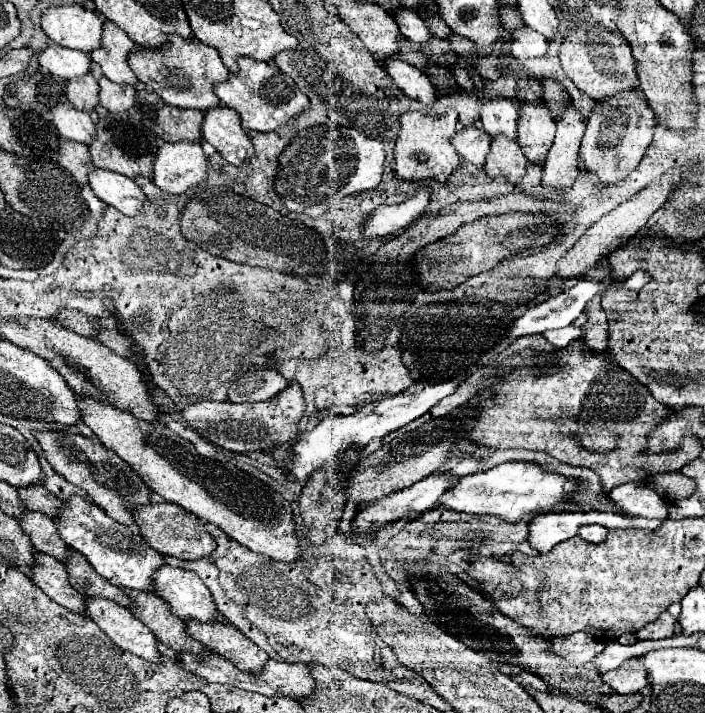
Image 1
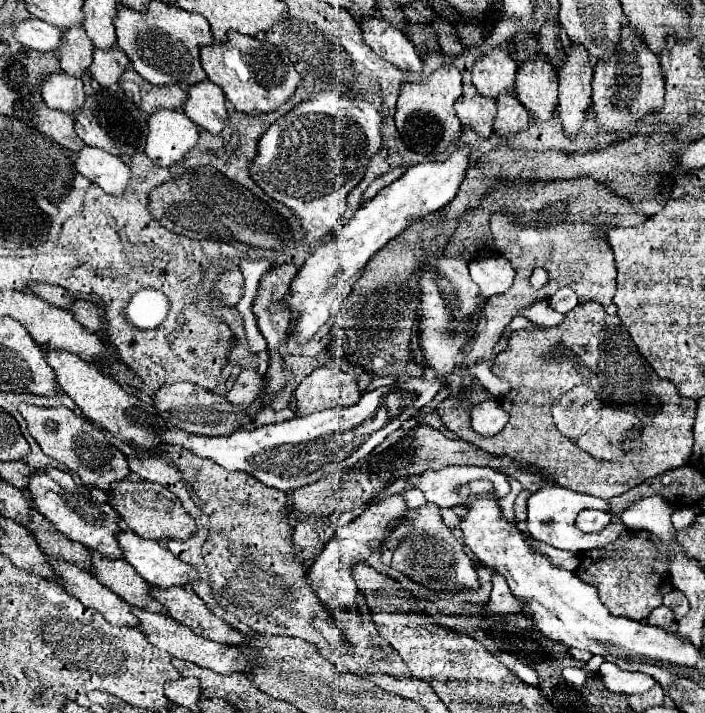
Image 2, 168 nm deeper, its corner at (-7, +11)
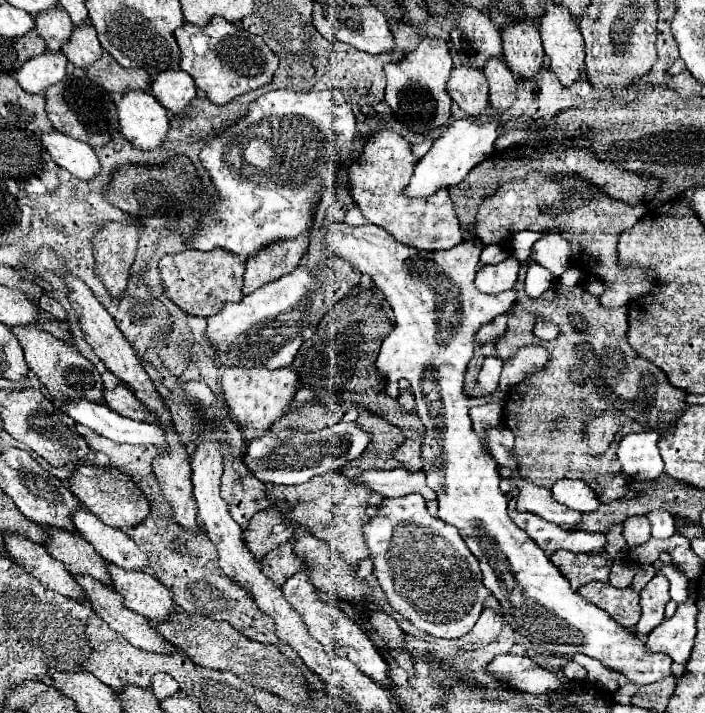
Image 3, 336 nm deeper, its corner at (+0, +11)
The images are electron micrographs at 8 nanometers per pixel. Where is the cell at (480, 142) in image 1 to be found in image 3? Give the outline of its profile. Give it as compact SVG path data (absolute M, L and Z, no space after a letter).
M458 66L452 70L446 90L470 118L476 118L488 106L488 84L482 72L472 72L470 68Z

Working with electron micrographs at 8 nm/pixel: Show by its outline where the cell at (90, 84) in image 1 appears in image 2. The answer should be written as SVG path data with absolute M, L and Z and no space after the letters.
M81 26L63 30L63 48L59 48L57 56L63 72L71 76L81 78L81 74L89 70L93 58L93 44Z

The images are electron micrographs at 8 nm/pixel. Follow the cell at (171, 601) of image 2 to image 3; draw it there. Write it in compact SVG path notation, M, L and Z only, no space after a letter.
M108 564L108 570L112 576L112 586L124 596L124 604L130 610L156 622L172 620L172 616L178 614L174 594L150 572L132 572L116 564Z

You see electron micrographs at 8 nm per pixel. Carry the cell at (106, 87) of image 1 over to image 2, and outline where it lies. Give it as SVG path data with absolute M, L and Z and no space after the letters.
M109 48L109 50L97 50L93 52L93 62L89 68L89 74L101 84L101 86L113 86L119 82L121 74L131 66L129 58L121 48Z

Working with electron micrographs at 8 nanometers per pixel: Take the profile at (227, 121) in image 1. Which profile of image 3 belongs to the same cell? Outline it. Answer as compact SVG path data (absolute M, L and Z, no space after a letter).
M168 70L154 76L152 94L172 114L182 114L186 106L198 96L198 88L190 74L182 70Z

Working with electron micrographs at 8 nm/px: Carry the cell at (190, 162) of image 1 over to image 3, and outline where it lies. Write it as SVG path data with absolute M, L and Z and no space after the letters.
M126 92L120 100L116 98L116 108L120 112L120 132L136 148L144 152L152 152L168 140L168 132L170 132L168 110L164 110L164 106L150 92Z

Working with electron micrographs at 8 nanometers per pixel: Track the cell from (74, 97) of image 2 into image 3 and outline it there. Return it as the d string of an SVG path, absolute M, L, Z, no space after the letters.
M46 52L28 60L16 74L18 84L30 94L44 94L50 86L66 80L66 56Z

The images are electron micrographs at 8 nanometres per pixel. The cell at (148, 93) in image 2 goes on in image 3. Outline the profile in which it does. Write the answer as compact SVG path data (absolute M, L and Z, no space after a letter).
M106 52L98 60L98 64L92 64L92 68L86 70L86 74L94 82L98 82L104 90L108 90L112 94L118 94L118 96L126 94L128 90L148 92L152 88L152 76L148 72L126 70Z

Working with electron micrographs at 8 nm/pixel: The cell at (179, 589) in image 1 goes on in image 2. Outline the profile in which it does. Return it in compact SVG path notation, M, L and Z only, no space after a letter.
M119 530L115 536L123 558L153 586L185 586L197 576L195 568L177 560L167 548L153 540L139 538L131 530Z

